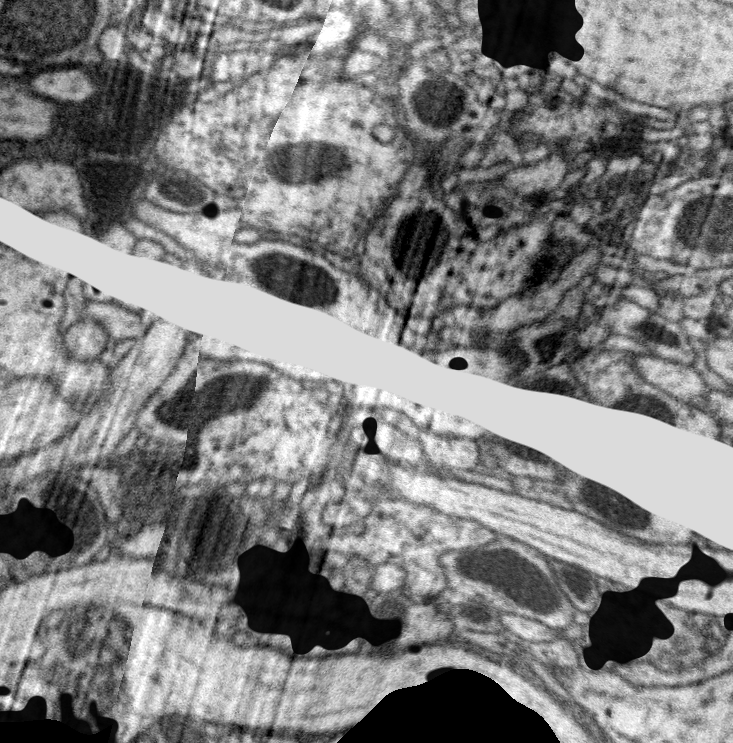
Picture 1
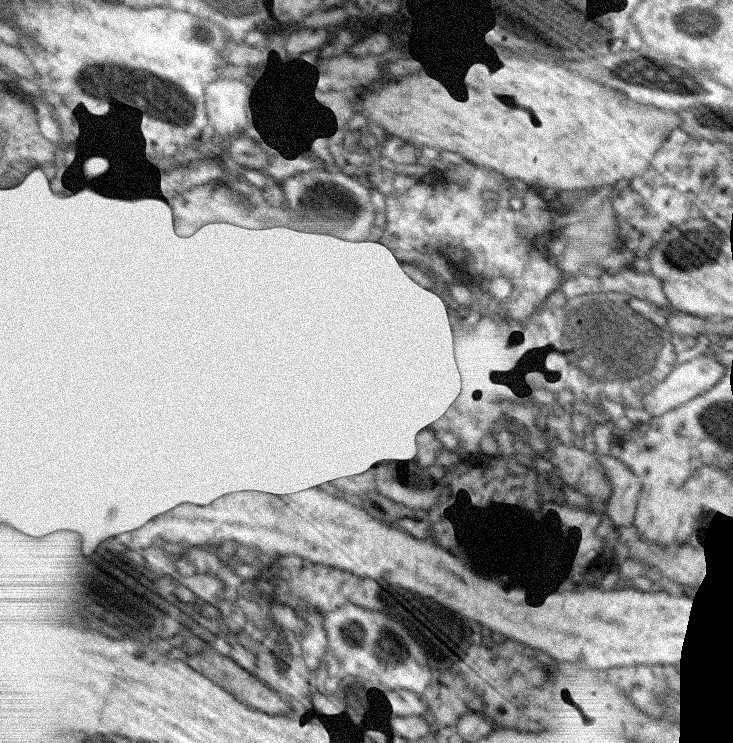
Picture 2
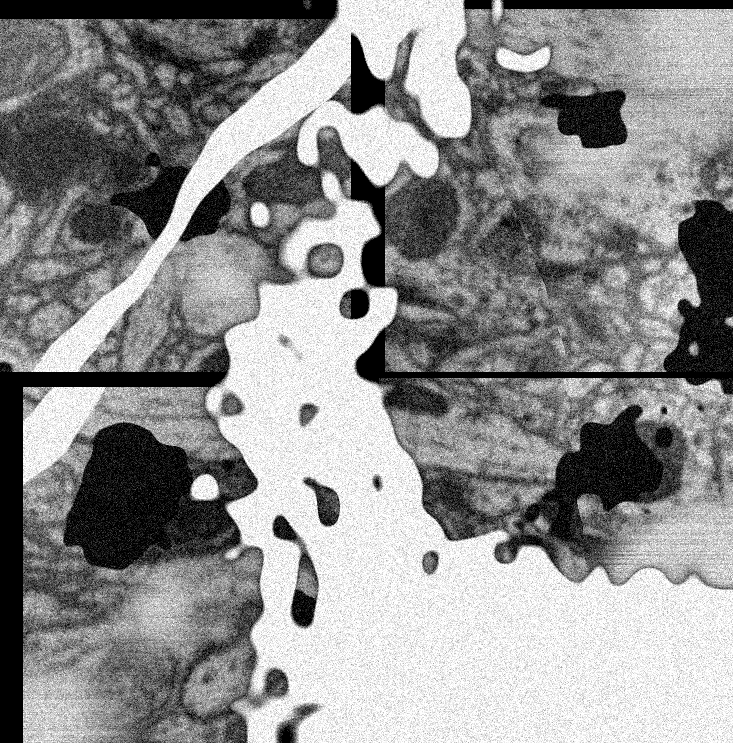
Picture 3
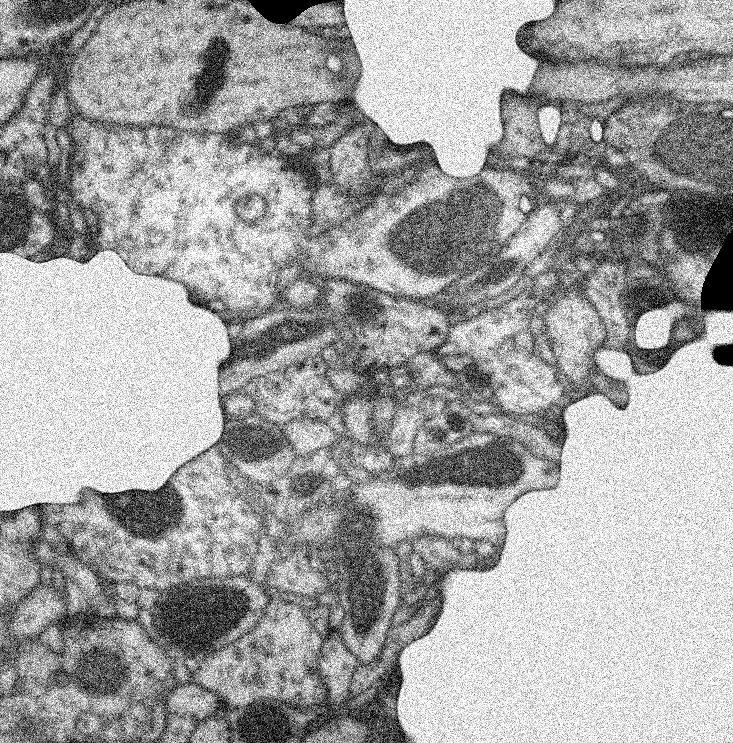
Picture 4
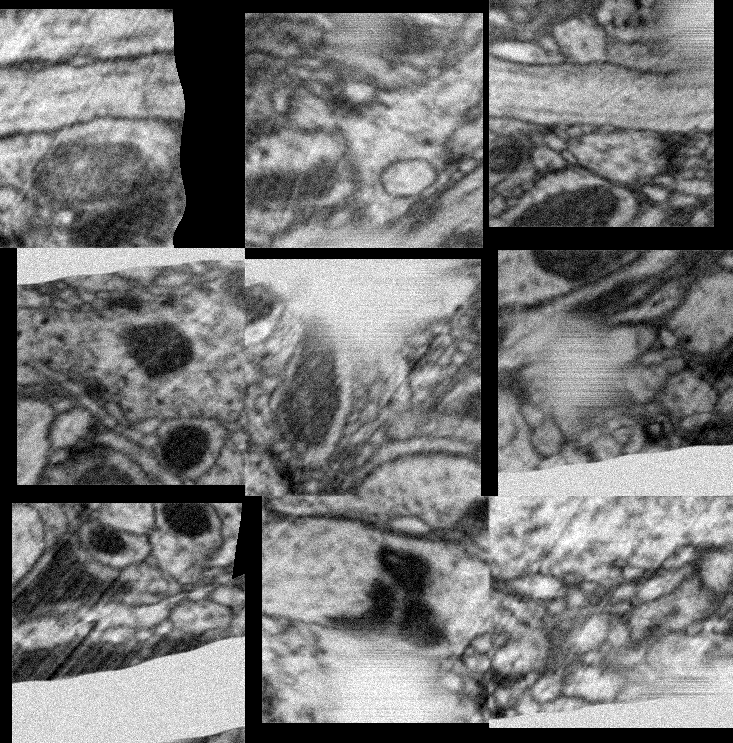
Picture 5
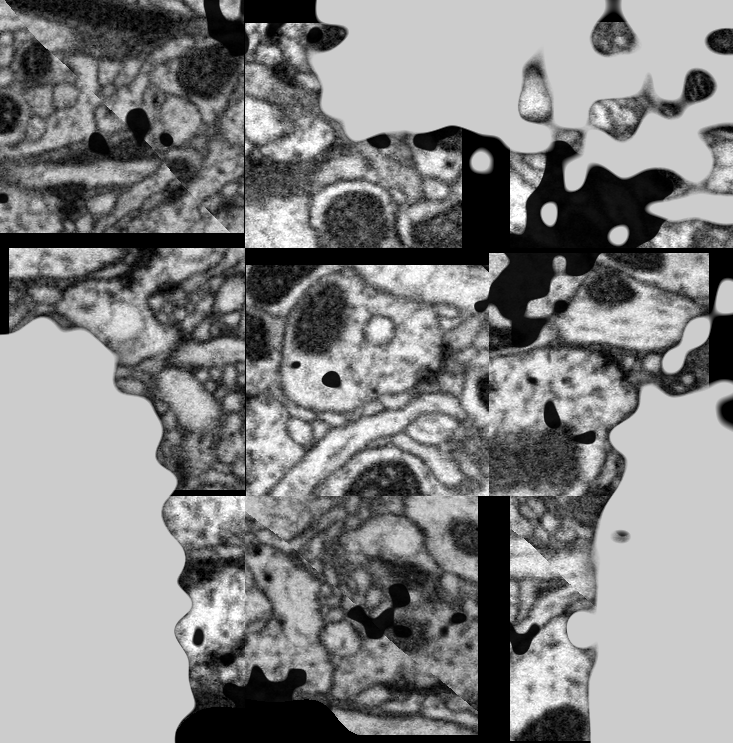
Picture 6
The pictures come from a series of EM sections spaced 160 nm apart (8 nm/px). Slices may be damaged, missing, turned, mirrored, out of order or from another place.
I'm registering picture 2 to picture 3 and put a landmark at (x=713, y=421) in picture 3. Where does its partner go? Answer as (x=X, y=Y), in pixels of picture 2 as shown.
(x=567, y=498)

